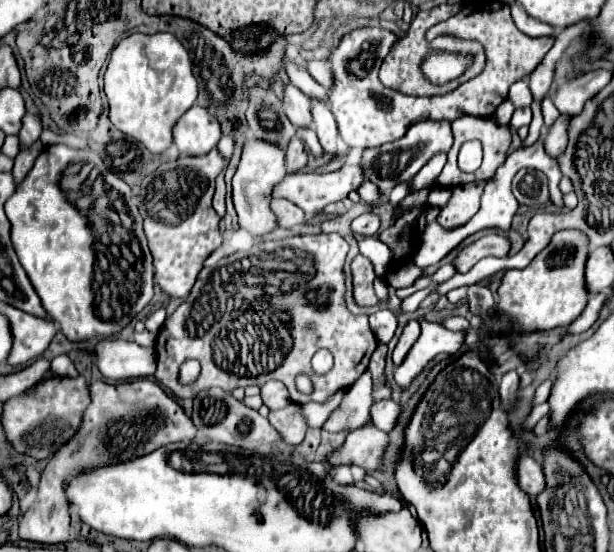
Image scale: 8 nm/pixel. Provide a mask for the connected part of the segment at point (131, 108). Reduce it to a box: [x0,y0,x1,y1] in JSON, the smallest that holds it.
[103,32,199,154]

